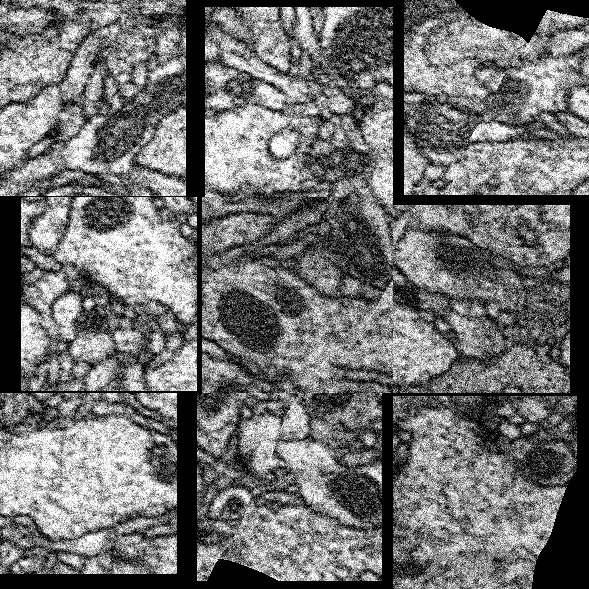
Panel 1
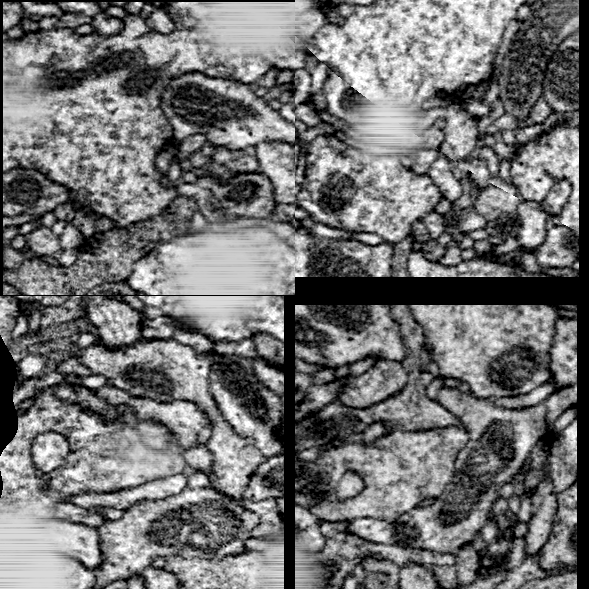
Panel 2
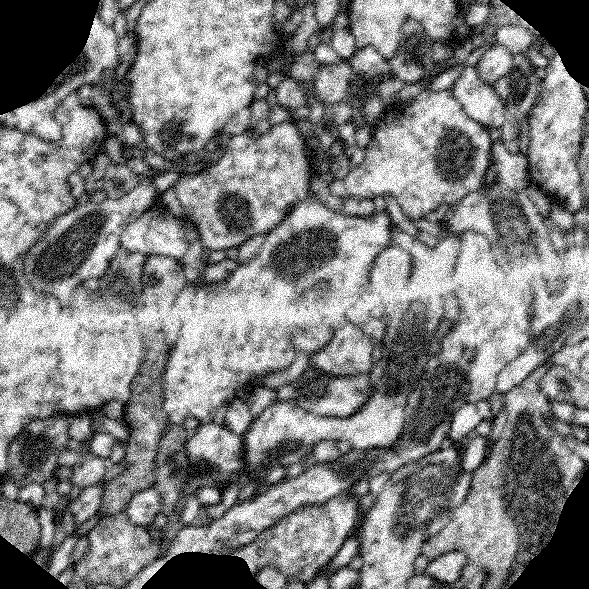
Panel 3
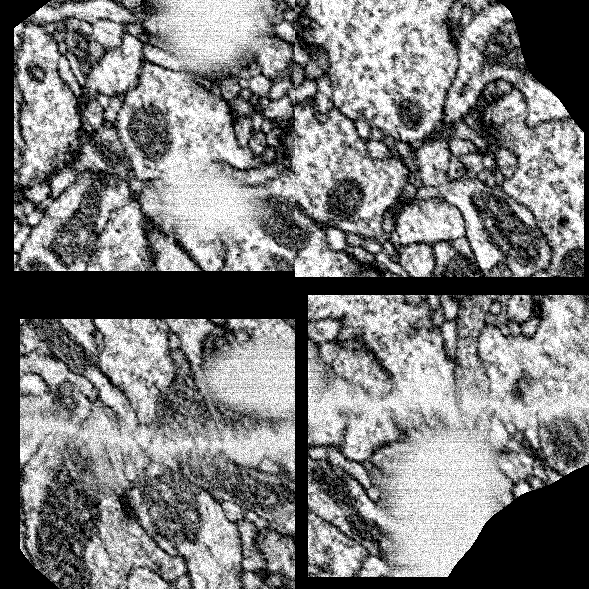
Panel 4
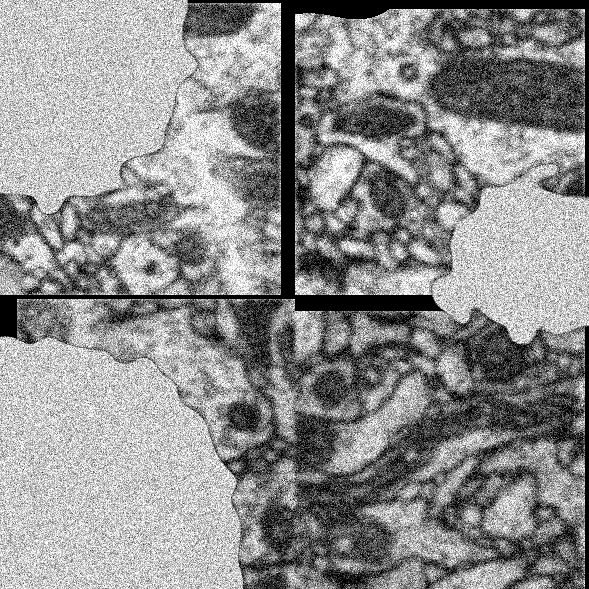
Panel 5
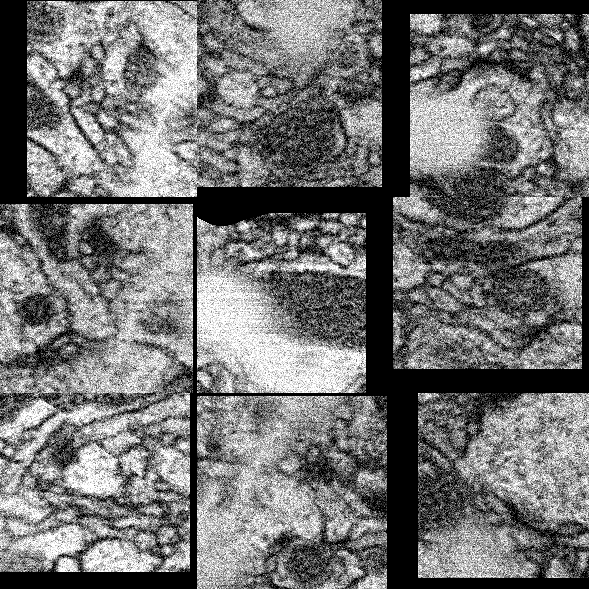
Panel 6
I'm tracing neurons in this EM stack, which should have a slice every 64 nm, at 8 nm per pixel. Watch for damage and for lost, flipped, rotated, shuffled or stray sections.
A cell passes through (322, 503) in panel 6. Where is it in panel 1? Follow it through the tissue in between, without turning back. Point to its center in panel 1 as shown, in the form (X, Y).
(321, 268)

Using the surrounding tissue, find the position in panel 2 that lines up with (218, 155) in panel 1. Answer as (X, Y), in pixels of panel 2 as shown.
(410, 460)

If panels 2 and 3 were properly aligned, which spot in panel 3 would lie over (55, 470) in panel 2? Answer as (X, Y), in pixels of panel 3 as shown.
(285, 587)

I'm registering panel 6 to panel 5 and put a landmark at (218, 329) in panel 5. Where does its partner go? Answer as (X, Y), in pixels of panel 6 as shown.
(14, 221)

